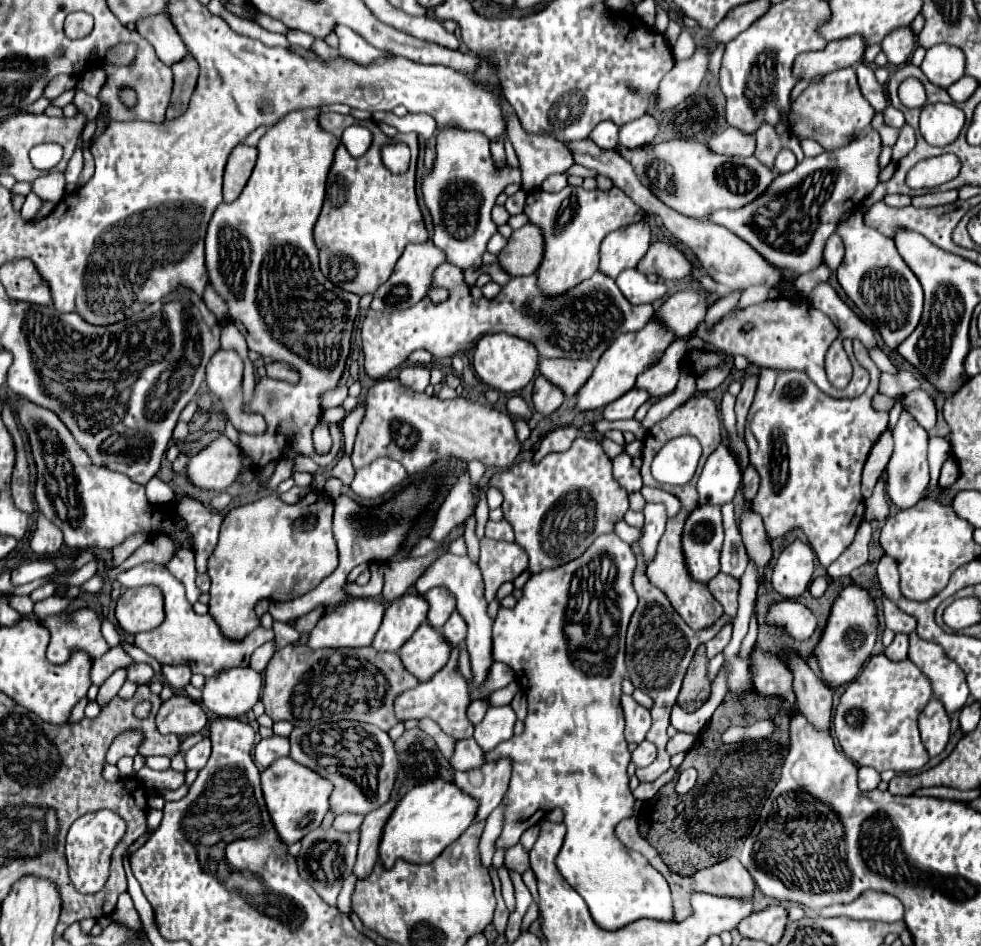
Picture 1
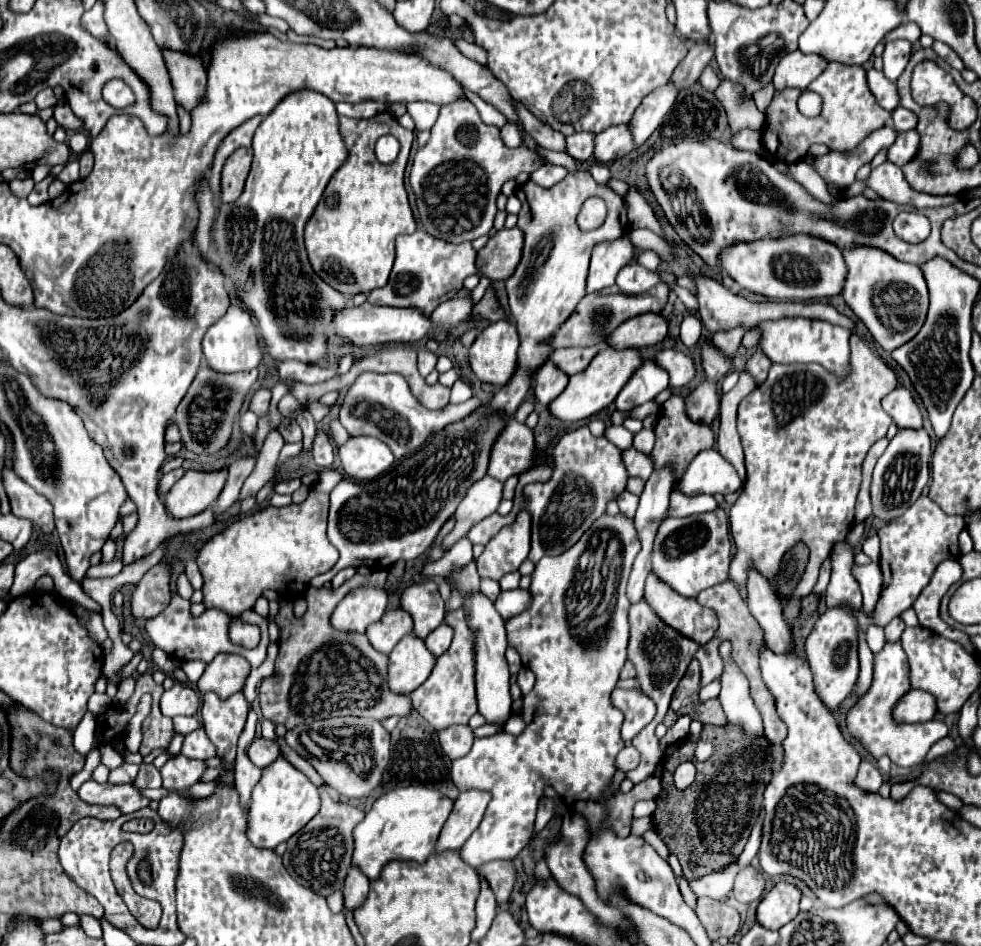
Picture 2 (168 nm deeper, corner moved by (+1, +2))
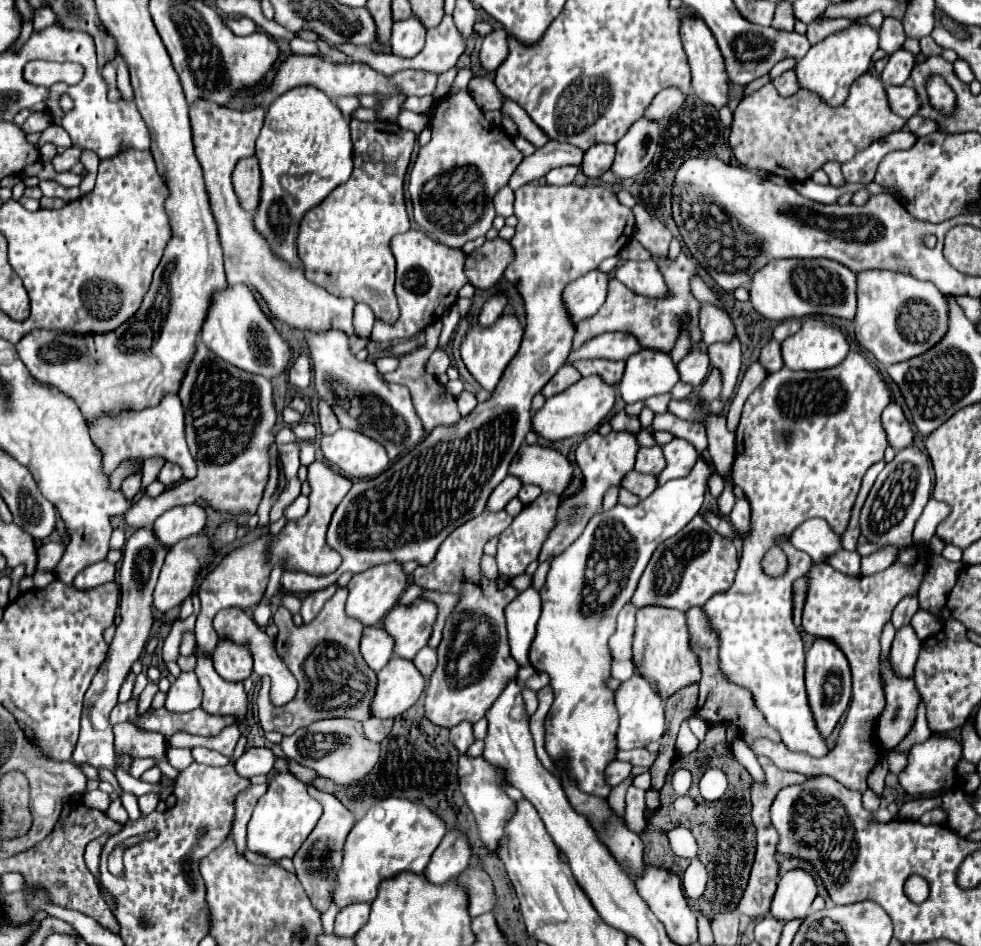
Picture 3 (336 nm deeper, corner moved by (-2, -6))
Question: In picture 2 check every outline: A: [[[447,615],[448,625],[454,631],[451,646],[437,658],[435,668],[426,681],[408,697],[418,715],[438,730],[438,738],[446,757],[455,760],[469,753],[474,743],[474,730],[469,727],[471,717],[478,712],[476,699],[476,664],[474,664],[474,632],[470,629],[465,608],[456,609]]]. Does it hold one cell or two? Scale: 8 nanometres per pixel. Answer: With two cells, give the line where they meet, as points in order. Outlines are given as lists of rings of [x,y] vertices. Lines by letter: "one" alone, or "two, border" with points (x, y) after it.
A: two, border (467, 725), (451, 724), (438, 730)

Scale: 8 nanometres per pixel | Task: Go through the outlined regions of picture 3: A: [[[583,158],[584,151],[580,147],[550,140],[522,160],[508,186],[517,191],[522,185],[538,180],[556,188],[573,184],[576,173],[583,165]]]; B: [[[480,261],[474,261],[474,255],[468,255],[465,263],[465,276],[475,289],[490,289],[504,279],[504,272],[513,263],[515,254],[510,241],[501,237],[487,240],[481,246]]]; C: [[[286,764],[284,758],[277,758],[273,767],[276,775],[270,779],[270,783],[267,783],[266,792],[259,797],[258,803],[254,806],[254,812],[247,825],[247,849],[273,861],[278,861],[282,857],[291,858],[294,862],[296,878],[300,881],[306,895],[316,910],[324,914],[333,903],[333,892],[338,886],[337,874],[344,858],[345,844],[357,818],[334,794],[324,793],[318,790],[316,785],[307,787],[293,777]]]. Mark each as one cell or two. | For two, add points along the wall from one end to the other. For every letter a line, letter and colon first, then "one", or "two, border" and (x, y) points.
A: two, border (579, 168), (575, 165), (552, 168), (542, 178), (543, 180)
B: one
C: two, border (309, 787), (309, 793), (321, 805), (322, 812), (303, 843), (290, 857)

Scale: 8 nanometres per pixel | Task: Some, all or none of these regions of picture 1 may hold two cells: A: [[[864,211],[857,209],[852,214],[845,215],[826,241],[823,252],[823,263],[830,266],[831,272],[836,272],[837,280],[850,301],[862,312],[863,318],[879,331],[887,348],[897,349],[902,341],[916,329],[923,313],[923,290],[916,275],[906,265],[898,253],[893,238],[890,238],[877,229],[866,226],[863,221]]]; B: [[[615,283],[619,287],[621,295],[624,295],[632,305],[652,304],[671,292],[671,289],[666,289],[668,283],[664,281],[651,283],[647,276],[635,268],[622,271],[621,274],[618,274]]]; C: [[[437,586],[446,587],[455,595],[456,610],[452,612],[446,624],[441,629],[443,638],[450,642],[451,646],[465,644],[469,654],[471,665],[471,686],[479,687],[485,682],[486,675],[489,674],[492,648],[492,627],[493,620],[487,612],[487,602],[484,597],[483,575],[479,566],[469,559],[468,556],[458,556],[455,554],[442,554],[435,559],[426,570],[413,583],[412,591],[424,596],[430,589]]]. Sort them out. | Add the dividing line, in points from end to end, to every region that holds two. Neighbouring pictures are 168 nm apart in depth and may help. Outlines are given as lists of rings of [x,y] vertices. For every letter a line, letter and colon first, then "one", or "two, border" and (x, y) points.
A: two, border (835, 233), (841, 238), (844, 247), (842, 260), (835, 271)
B: one
C: two, border (456, 609), (466, 623), (465, 643)

